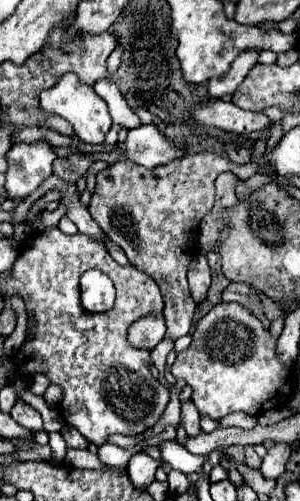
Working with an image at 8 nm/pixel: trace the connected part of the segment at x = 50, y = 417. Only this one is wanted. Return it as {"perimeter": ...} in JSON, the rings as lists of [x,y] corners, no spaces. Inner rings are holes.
{"perimeter":[[[24,389],[20,398],[41,414],[46,432],[59,432],[63,428],[64,422],[59,412],[50,408],[42,396],[34,395],[29,389]]]}

